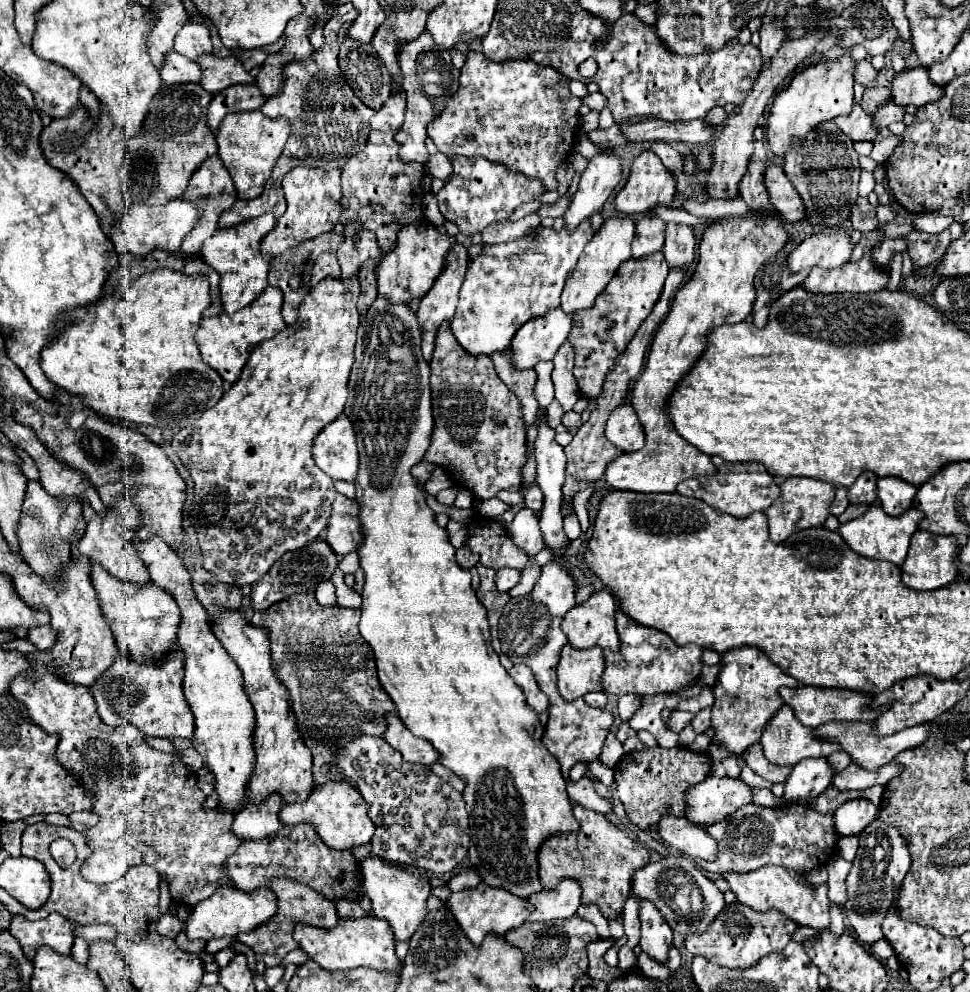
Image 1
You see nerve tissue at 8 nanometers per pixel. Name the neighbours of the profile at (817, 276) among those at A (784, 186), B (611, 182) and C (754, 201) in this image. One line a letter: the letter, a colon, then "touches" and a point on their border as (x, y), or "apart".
A: apart
B: apart
C: apart

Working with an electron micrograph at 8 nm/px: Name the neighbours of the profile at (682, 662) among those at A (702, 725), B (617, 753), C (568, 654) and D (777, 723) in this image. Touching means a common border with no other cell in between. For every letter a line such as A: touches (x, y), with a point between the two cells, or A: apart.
A: apart
B: apart
C: touches (603, 669)
D: apart

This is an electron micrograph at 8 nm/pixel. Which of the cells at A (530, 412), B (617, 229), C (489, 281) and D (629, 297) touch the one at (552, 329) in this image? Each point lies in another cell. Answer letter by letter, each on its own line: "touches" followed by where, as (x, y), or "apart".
A: touches (512, 363)
B: touches (564, 311)
C: touches (529, 320)
D: touches (571, 326)

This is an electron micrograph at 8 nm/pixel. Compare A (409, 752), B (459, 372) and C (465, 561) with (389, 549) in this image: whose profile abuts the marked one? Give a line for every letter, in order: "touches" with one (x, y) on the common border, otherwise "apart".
A: touches (416, 735)
B: touches (431, 411)
C: touches (458, 563)

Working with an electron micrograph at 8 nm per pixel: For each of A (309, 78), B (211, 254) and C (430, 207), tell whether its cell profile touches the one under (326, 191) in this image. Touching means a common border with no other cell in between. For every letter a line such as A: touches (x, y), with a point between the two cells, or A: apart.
A: touches (306, 166)
B: touches (262, 239)
C: apart

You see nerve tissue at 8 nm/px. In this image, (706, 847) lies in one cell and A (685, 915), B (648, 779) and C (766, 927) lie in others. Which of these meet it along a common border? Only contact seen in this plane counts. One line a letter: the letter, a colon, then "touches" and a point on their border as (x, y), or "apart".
A: touches (689, 857)
B: touches (673, 815)
C: apart

